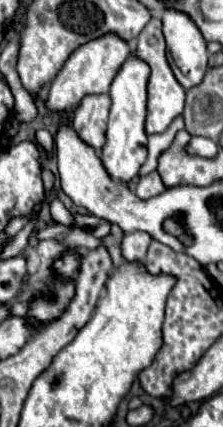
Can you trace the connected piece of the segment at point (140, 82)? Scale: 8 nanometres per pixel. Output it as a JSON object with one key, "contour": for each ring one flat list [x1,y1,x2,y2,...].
{"contour":[[132,51,128,59,120,65,112,85,110,85,110,117,108,117,108,131,106,131,106,145,102,149,102,163,108,175,116,181,130,181,138,175,140,165,146,161,146,85,150,77,150,67,146,61,138,59]]}

